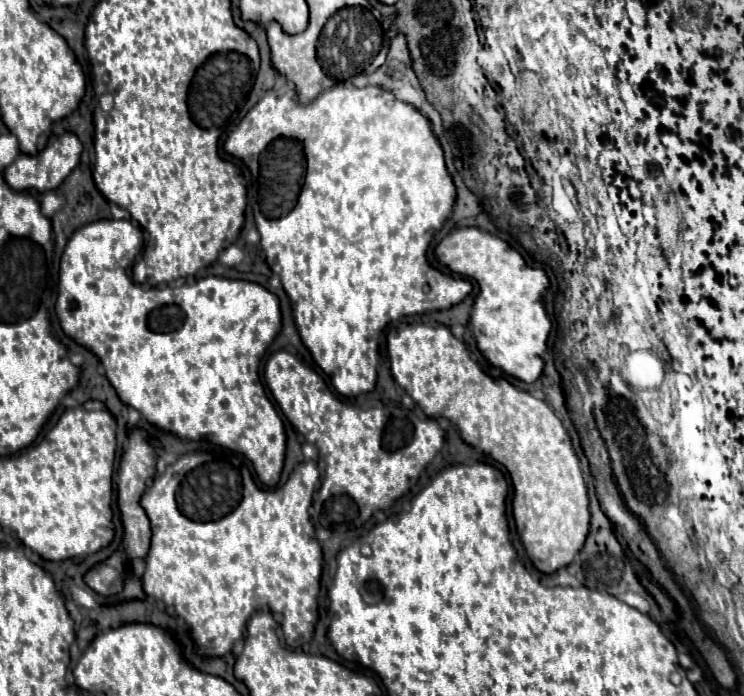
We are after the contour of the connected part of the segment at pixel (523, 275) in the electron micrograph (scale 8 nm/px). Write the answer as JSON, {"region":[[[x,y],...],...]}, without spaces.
{"region":[[[478,227],[452,231],[438,243],[434,253],[442,265],[454,273],[476,279],[480,285],[470,329],[484,357],[492,365],[504,369],[508,375],[526,383],[534,383],[542,375],[542,355],[546,353],[546,341],[552,329],[542,303],[542,295],[550,287],[546,271],[530,267],[524,257],[506,241]]]}

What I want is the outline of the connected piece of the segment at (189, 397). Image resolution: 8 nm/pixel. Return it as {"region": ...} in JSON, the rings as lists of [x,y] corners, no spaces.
{"region":[[[100,219],[94,223],[88,223],[84,227],[80,227],[68,241],[62,261],[60,261],[60,283],[58,283],[58,301],[56,301],[56,313],[60,319],[60,325],[64,329],[66,335],[70,335],[72,339],[76,339],[80,345],[88,347],[90,351],[94,351],[104,369],[106,369],[106,377],[110,379],[112,387],[116,389],[118,397],[122,399],[122,403],[138,409],[150,423],[158,425],[160,429],[172,431],[174,435],[182,437],[182,439],[208,439],[216,445],[228,447],[232,451],[244,453],[252,463],[254,469],[260,477],[260,481],[268,487],[274,487],[280,481],[282,473],[282,465],[284,465],[284,451],[286,451],[286,431],[284,431],[284,423],[278,415],[278,411],[274,409],[274,405],[270,403],[268,395],[264,393],[264,385],[260,381],[260,361],[264,351],[268,349],[268,345],[272,343],[272,339],[276,337],[276,333],[280,331],[282,325],[282,313],[280,313],[280,301],[274,293],[270,293],[268,289],[264,289],[258,283],[250,283],[250,281],[242,281],[242,279],[226,279],[226,277],[204,277],[194,285],[182,285],[182,287],[164,287],[164,289],[142,289],[138,287],[130,277],[128,277],[128,269],[132,267],[136,255],[142,251],[144,247],[144,235],[142,229],[134,223],[134,221],[124,221],[124,219]]]}

